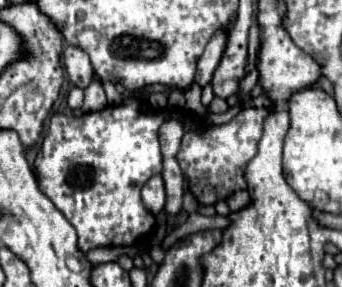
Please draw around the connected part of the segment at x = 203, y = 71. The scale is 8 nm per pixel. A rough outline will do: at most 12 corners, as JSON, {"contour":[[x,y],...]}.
{"contour":[[216,32],[198,60],[196,82],[206,86],[224,48],[226,32]]}

